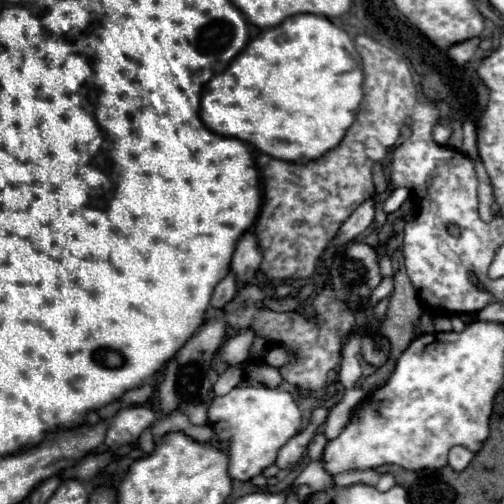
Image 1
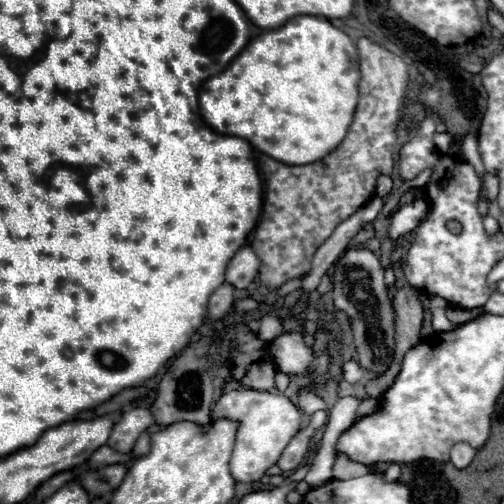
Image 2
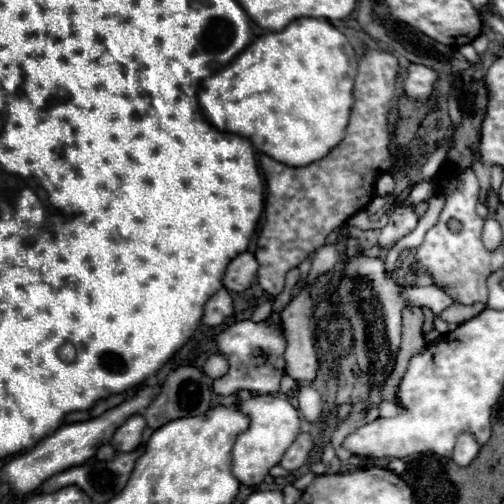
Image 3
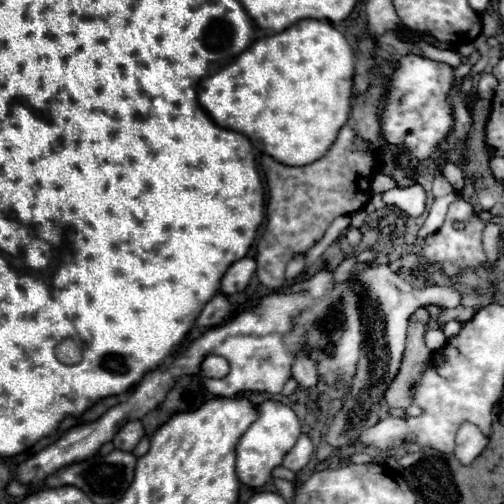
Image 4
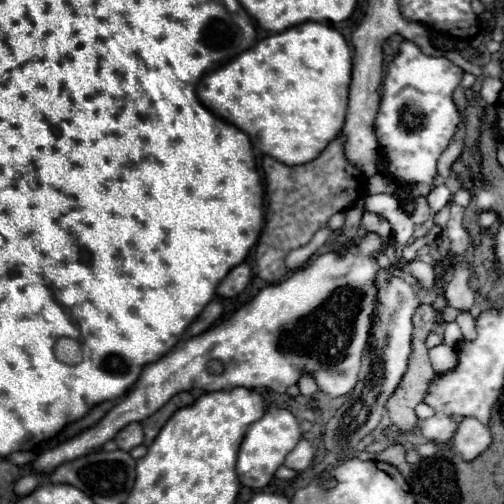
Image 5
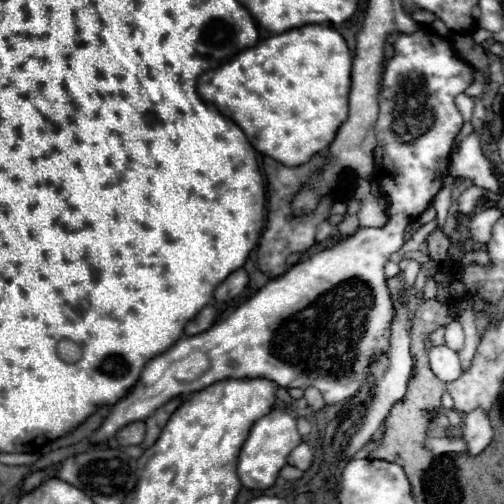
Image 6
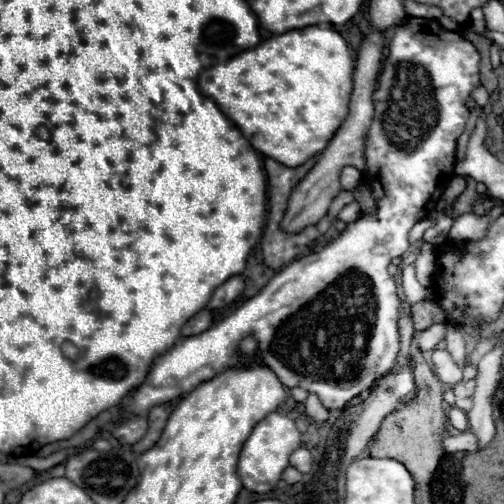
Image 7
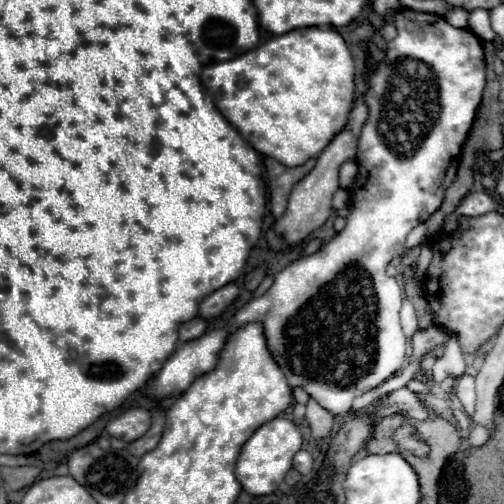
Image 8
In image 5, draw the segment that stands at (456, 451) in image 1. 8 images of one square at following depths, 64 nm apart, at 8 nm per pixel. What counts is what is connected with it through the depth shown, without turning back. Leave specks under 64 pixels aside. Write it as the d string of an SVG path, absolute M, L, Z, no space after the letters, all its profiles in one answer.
M464 418L454 436L454 452L462 460L470 462L476 456L480 456L490 446L490 442L492 442L490 430L484 424L480 424L474 418Z

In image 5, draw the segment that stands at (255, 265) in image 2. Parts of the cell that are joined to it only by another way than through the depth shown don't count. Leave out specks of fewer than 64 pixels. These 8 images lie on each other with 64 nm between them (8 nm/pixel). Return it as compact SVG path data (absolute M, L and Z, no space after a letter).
M246 262L234 266L234 268L226 274L226 278L220 282L220 286L218 286L218 296L220 296L220 298L232 298L232 296L240 294L240 292L246 288L248 280L250 280L250 272L252 272L252 268L250 268L250 264L246 264Z

